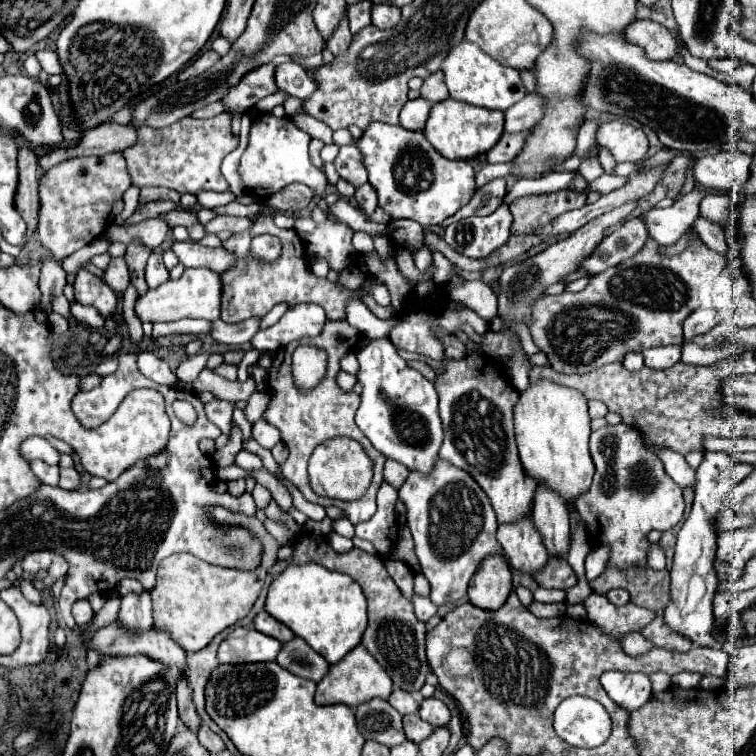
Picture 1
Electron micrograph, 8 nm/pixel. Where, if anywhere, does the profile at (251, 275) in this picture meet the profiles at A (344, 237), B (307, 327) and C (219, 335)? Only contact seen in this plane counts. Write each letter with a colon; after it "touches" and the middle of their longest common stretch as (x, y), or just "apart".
A: touches (301, 239)
B: touches (313, 303)
C: touches (240, 321)

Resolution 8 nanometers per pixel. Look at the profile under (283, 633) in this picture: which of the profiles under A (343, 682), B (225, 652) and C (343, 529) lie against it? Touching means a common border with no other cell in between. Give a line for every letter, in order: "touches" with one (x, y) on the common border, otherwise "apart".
A: apart
B: touches (267, 635)
C: apart

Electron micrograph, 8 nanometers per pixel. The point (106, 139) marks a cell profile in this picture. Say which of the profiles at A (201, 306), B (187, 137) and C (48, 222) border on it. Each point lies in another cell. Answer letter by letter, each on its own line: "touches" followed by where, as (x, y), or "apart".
A: apart
B: touches (134, 143)
C: touches (83, 156)

